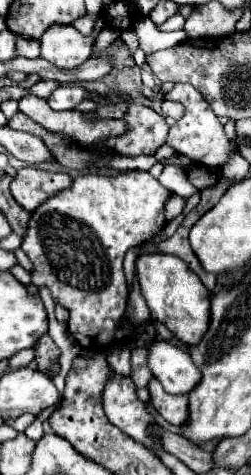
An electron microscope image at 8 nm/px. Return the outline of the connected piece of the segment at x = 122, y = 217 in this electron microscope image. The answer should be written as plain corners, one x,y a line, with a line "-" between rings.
132,171
118,177
80,175
74,179
74,185
70,189
60,191
32,213
26,239
22,241
22,249
34,263
32,281
36,287
46,285
54,301
70,311
68,331
80,347
106,349
106,345
120,343
136,335
136,327
122,327
128,299
128,281
122,261
128,249
150,241
166,225
164,203
170,199
170,195
172,191
162,187
160,181
146,171

